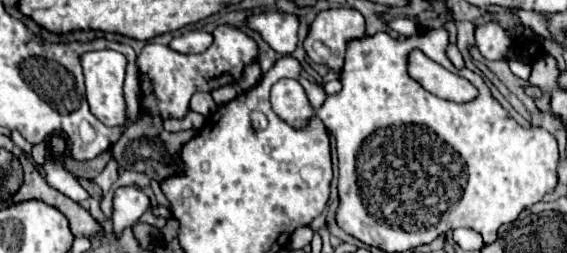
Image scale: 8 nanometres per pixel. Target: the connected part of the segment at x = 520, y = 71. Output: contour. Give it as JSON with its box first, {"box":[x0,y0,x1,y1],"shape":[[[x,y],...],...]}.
{"box":[508,57,531,80],"shape":[[[511,57],[508,59],[508,64],[514,75],[522,80],[528,80],[531,72],[531,66],[529,63],[524,63],[517,60],[515,57]]]}

